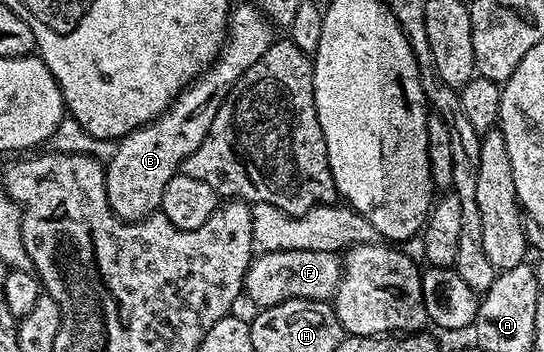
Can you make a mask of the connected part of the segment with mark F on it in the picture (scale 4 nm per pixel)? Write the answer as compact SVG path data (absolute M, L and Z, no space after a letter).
M301 250L259 253L247 269L243 293L259 309L268 309L283 301L330 302L342 278L343 263L338 252Z

